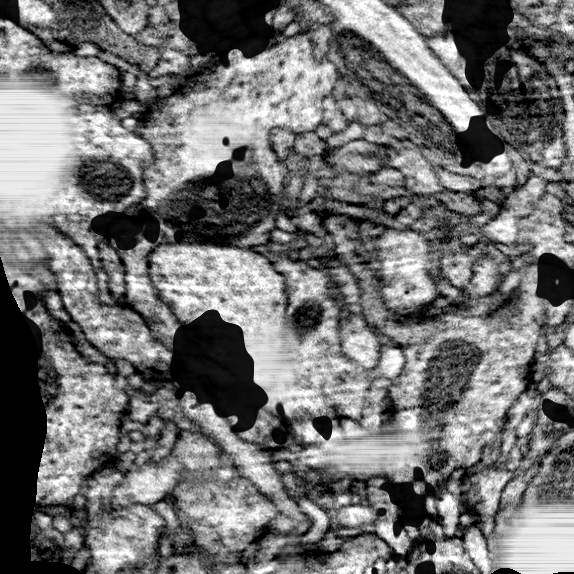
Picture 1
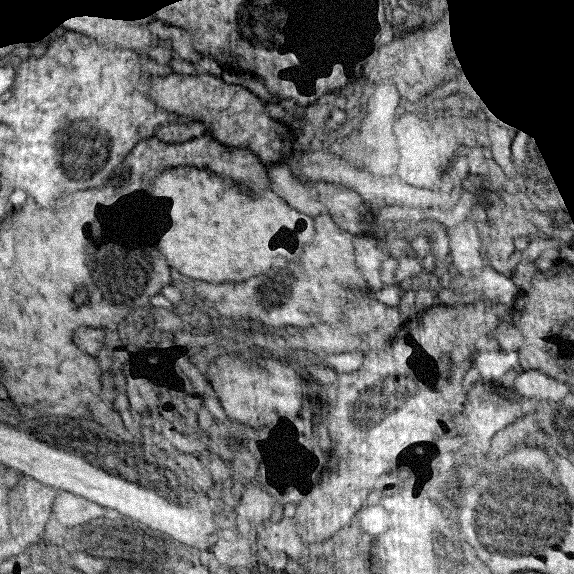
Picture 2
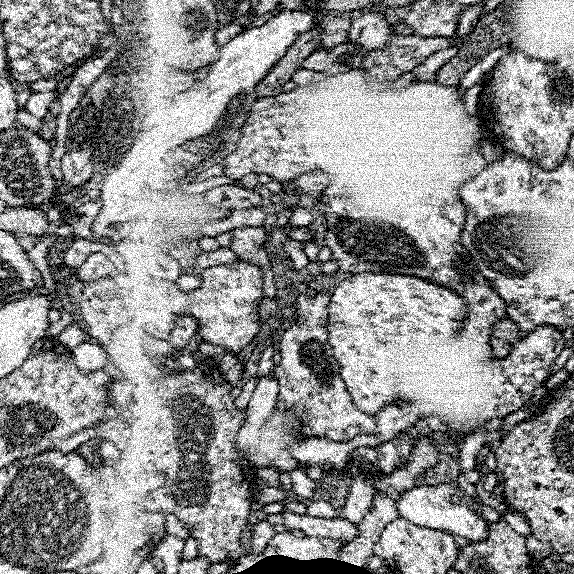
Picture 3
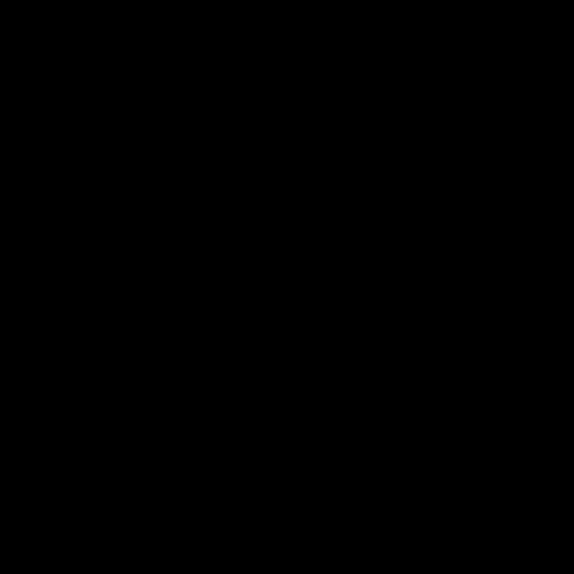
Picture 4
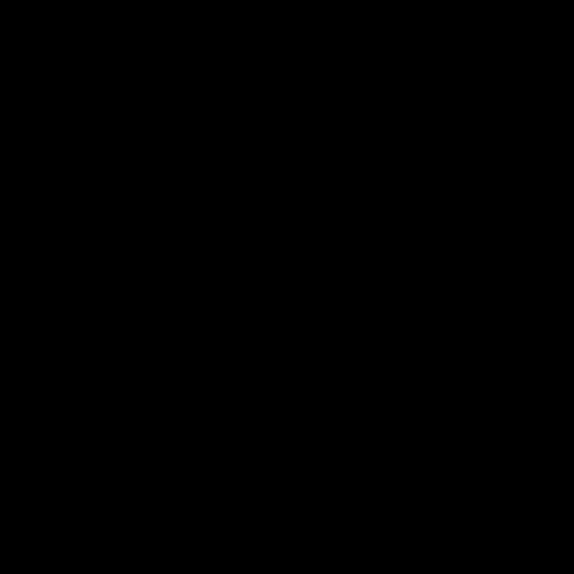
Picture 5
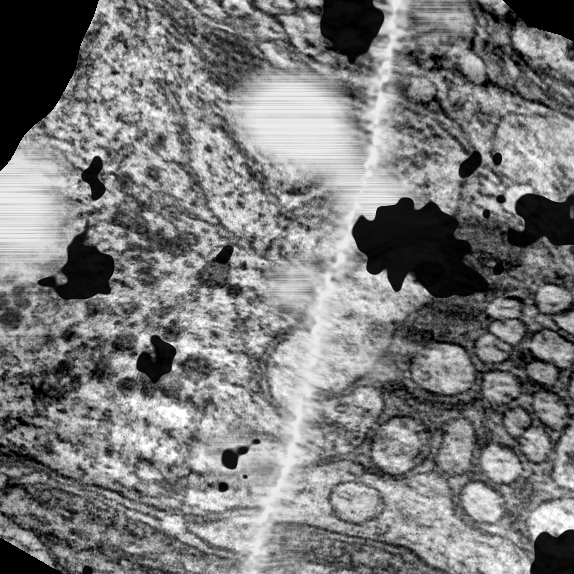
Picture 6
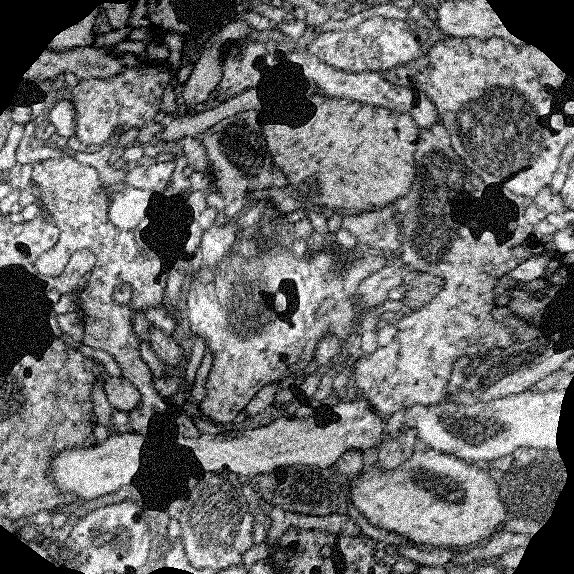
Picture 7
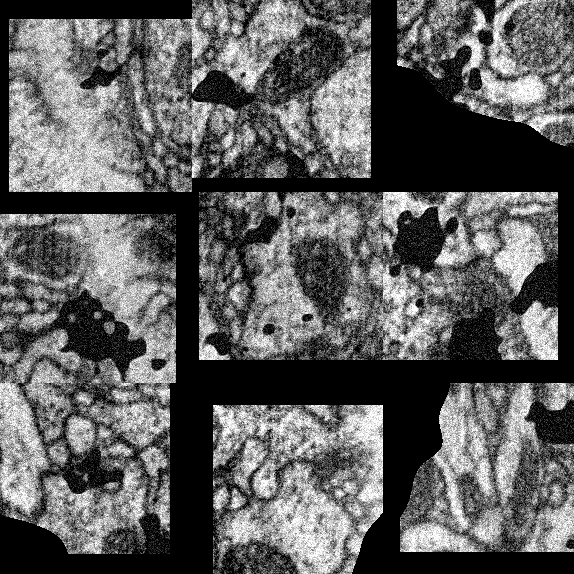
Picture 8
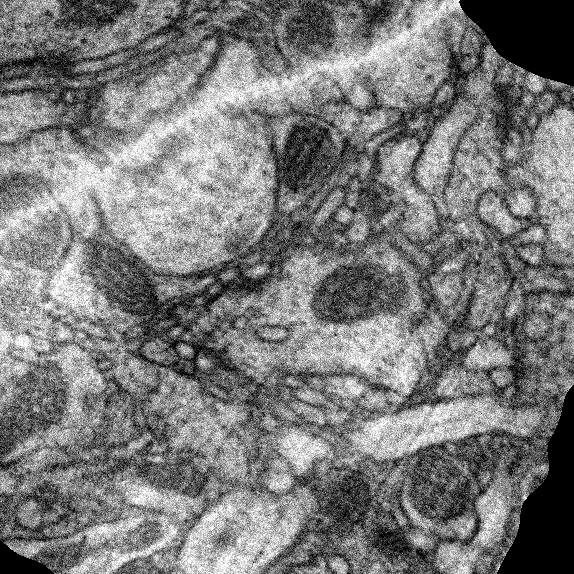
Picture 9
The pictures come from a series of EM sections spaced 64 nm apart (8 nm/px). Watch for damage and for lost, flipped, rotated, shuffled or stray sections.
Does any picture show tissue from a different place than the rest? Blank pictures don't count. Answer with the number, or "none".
6

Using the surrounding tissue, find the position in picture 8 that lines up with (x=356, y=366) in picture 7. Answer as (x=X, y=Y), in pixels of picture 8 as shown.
(x=205, y=199)

